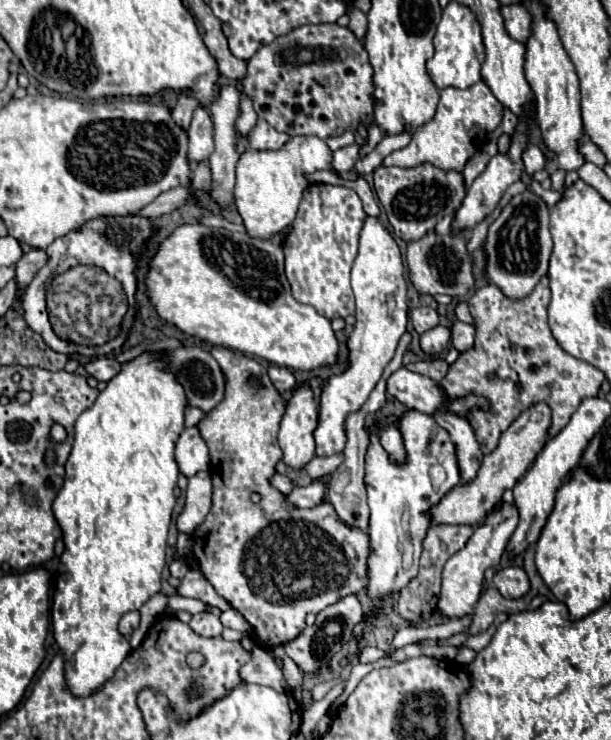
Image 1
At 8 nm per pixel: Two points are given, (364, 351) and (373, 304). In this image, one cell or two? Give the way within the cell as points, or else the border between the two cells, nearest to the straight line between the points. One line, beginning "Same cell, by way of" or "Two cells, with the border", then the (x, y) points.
Same cell, by way of (373, 328)

